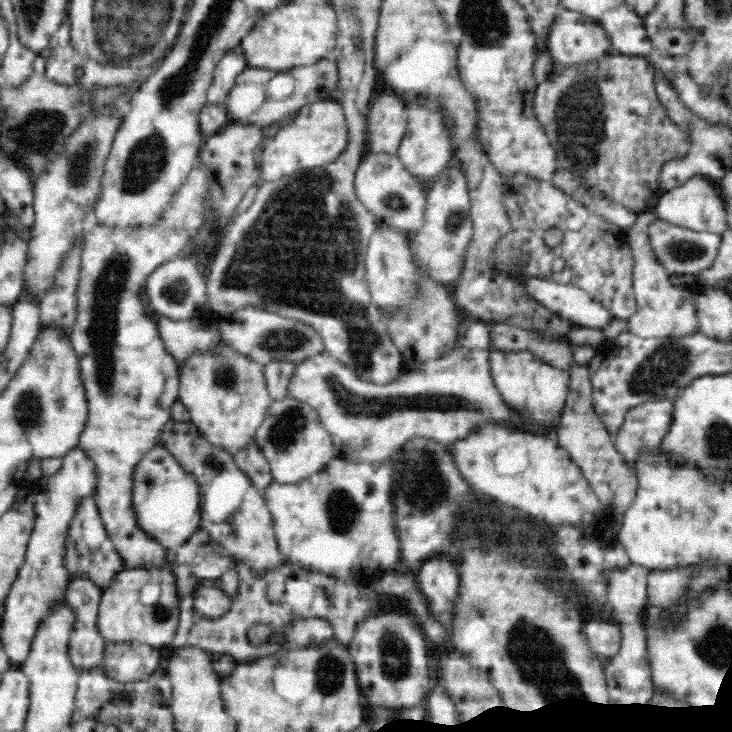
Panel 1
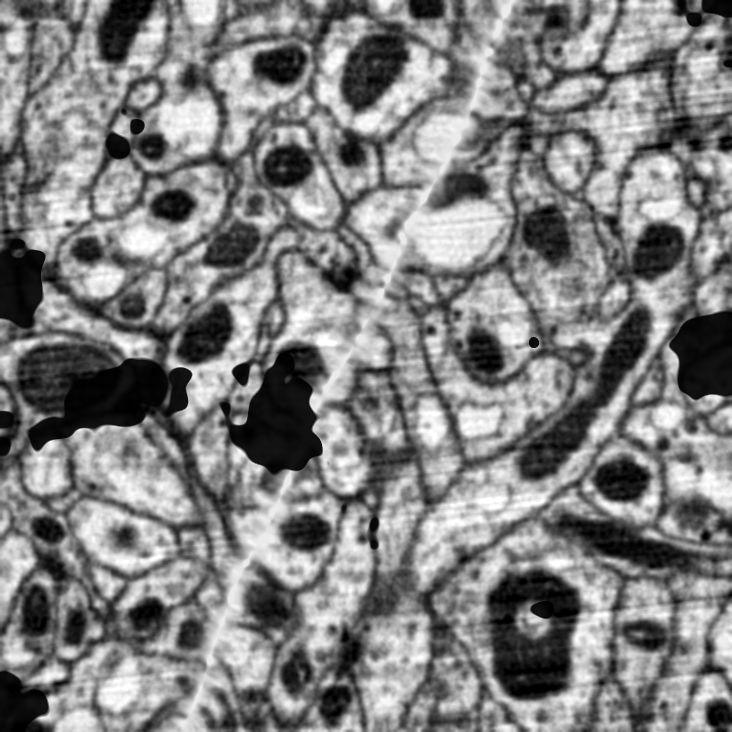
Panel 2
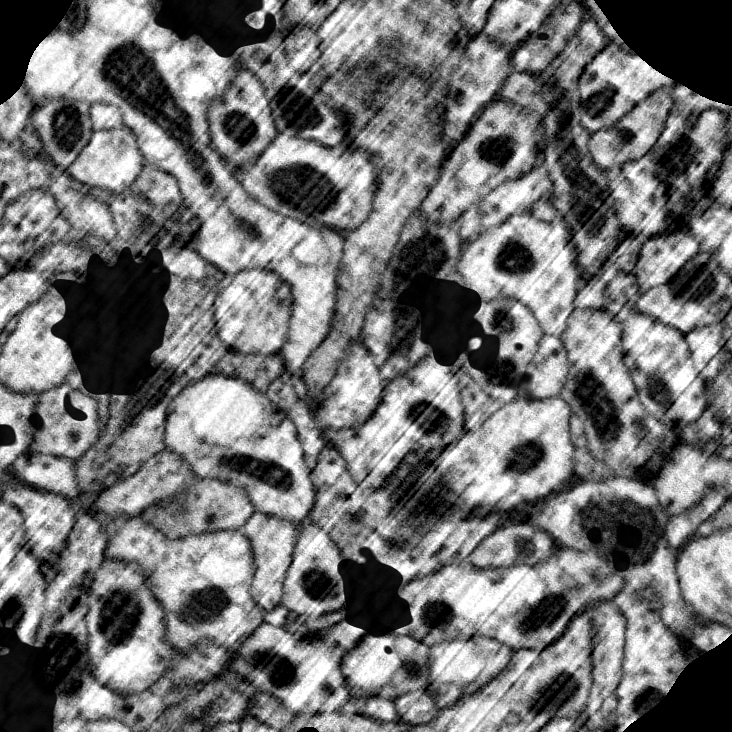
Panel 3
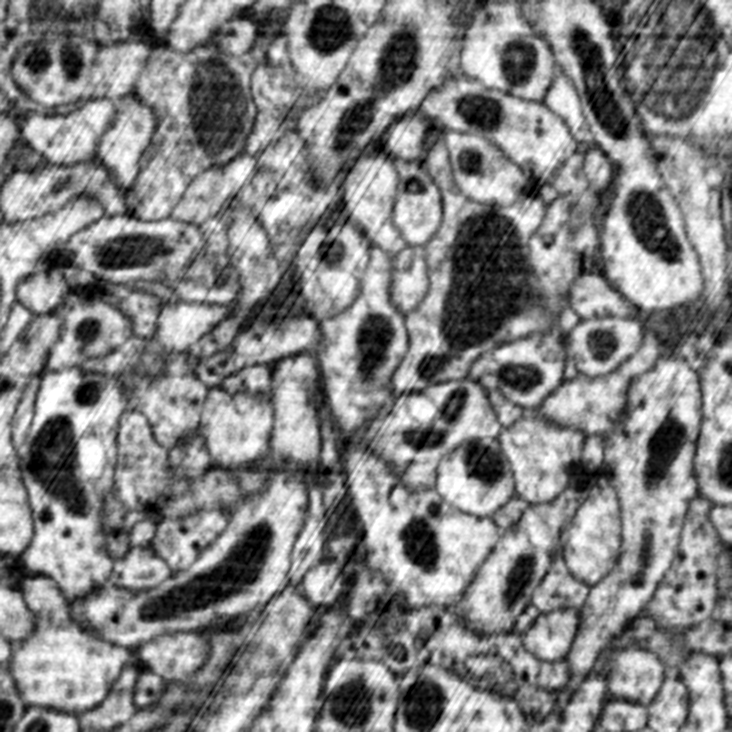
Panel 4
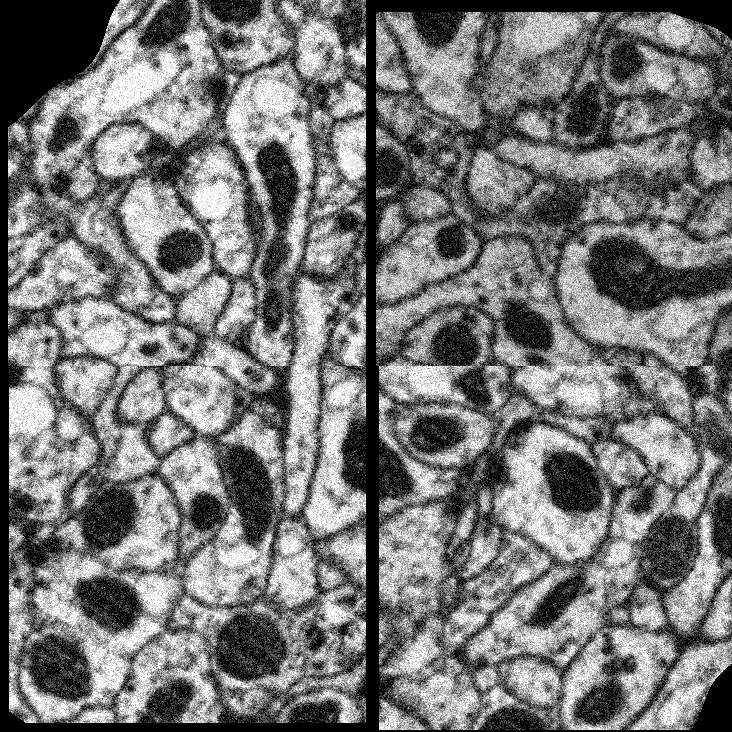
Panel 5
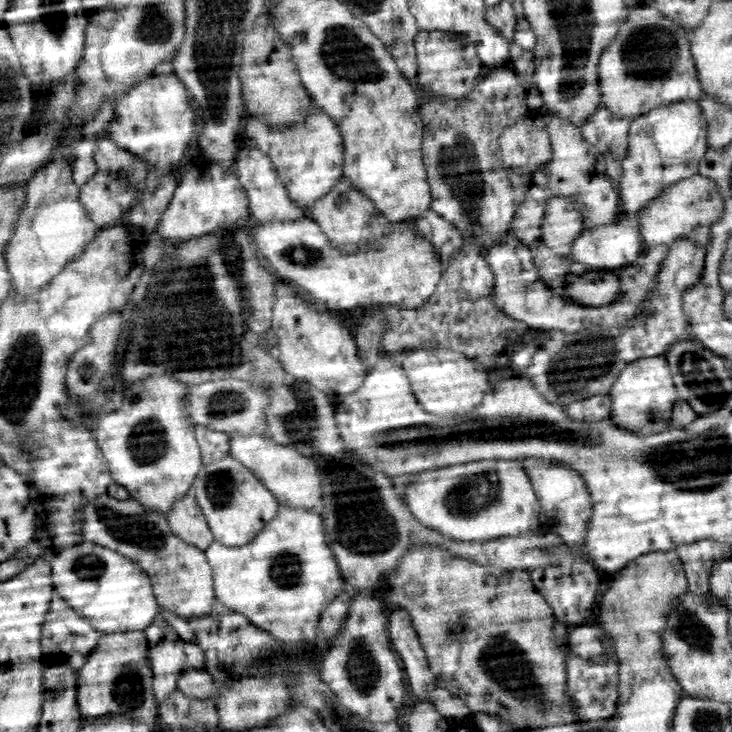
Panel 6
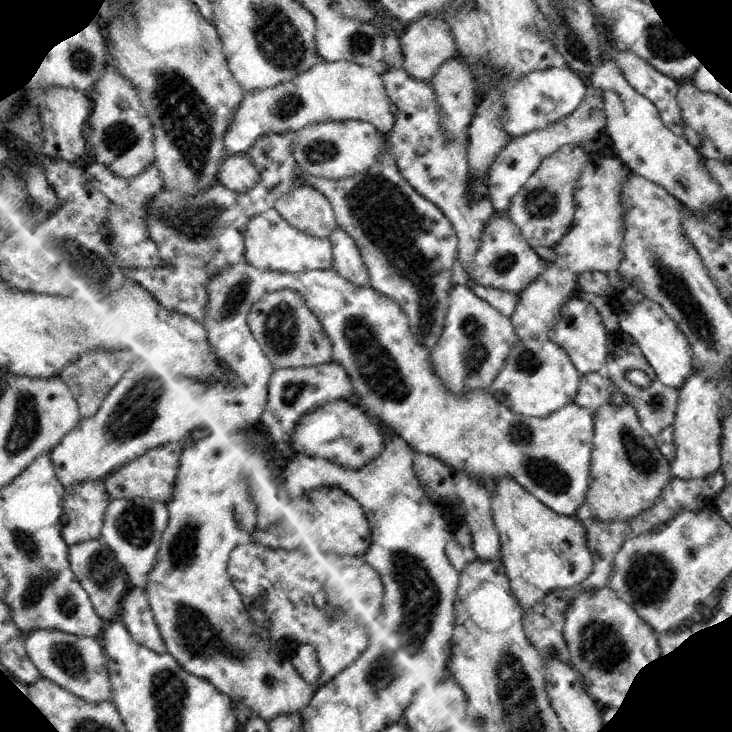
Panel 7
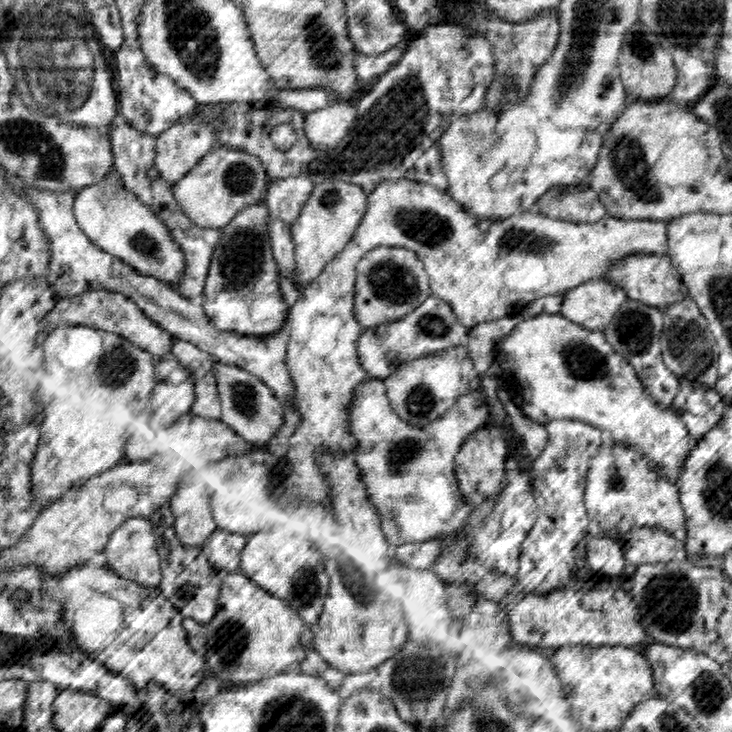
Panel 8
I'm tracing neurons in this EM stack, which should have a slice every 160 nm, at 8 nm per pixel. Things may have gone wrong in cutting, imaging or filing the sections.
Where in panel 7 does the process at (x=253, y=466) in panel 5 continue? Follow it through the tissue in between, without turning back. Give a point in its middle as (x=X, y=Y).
(x=542, y=551)

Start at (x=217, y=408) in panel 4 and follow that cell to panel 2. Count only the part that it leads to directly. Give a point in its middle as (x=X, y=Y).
(x=492, y=329)

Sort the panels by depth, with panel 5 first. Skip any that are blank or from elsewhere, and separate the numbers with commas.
5, 8, 7, 4, 1, 6, 3, 2

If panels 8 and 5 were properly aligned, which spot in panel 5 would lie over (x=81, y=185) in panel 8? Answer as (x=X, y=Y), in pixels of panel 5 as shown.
(x=261, y=70)

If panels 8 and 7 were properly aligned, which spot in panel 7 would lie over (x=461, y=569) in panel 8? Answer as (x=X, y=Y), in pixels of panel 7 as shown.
(x=434, y=593)

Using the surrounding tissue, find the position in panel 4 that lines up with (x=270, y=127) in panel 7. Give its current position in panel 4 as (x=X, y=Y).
(x=456, y=120)

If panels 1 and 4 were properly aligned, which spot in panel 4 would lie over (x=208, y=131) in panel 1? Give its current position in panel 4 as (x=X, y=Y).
(x=583, y=168)

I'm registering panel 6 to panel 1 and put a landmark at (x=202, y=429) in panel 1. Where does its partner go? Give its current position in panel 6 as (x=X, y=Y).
(x=137, y=513)

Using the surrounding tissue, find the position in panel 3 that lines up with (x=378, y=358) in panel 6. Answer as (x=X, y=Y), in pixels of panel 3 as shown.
(x=302, y=359)

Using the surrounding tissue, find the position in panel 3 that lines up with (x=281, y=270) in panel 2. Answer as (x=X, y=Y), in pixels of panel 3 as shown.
(x=375, y=497)

